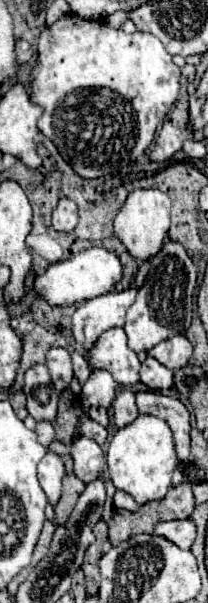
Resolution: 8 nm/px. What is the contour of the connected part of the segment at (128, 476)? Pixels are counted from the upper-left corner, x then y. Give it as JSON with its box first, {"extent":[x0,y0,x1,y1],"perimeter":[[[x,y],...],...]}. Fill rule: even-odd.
{"extent":[108,414,178,504],"perimeter":[[[140,414],[128,426],[116,430],[108,446],[108,472],[116,488],[128,492],[138,504],[162,500],[172,486],[172,472],[178,466],[170,426],[150,414]]]}

